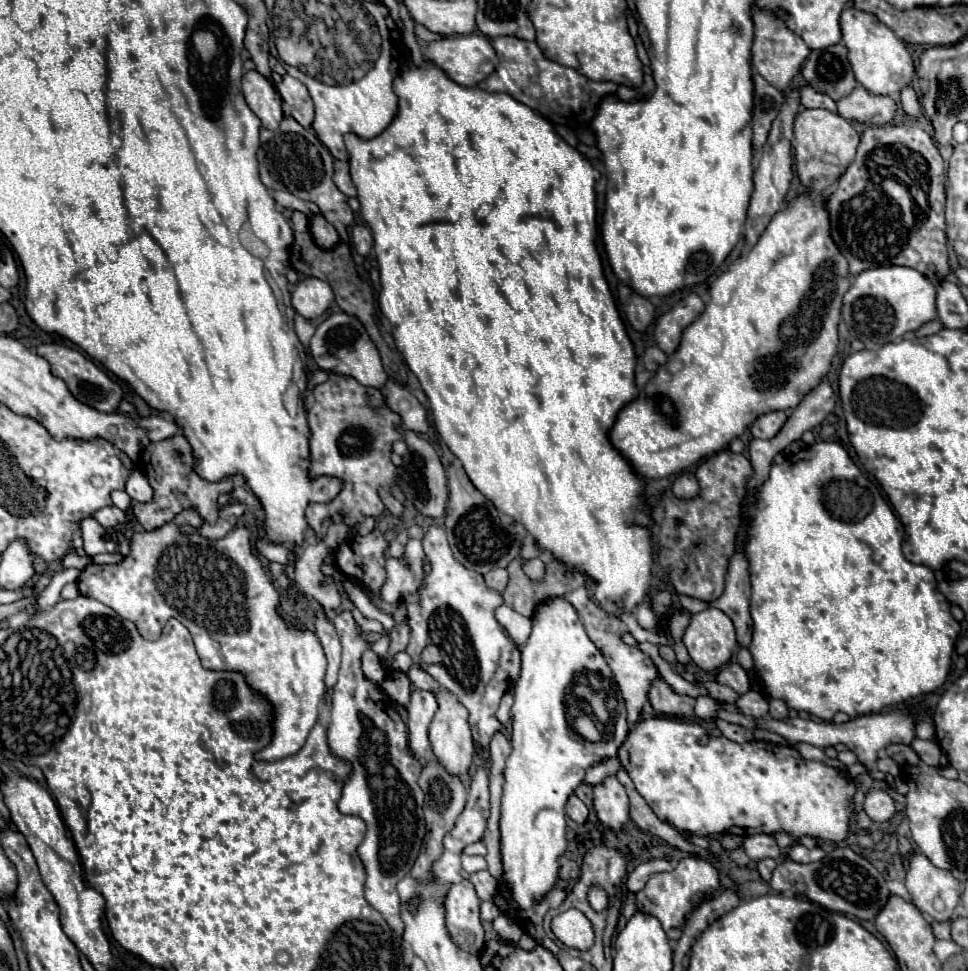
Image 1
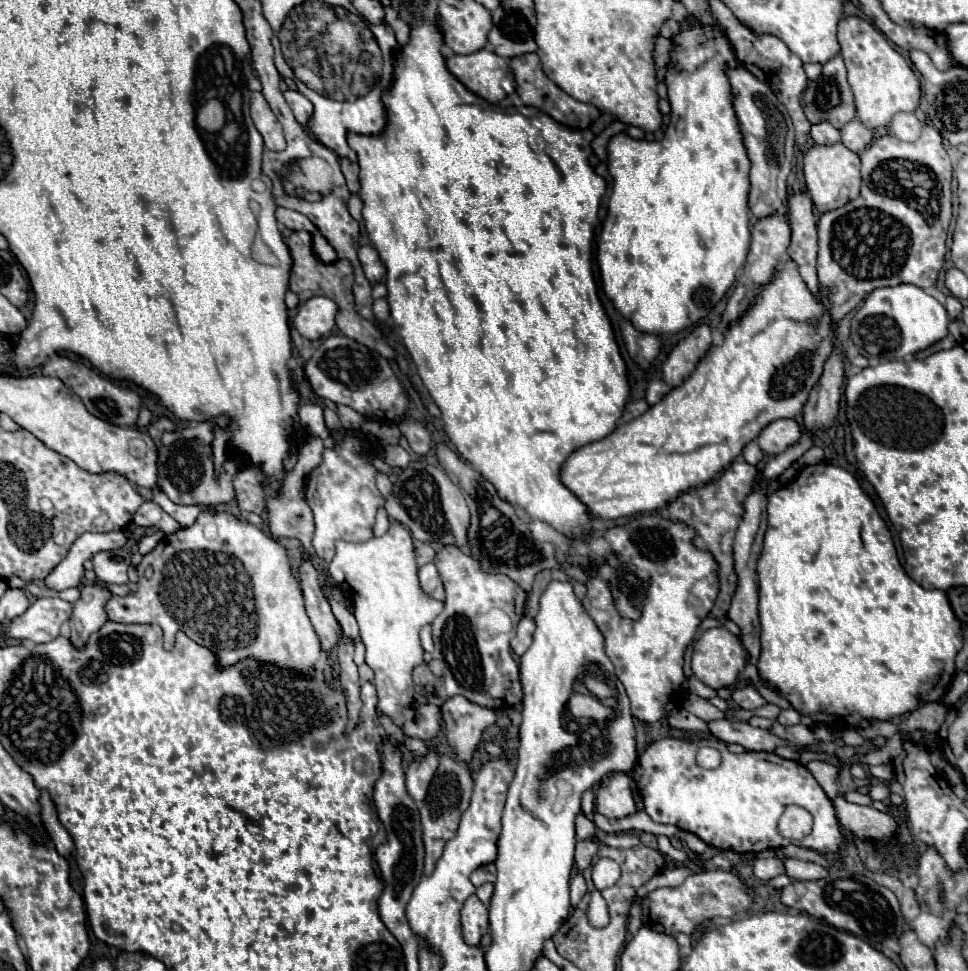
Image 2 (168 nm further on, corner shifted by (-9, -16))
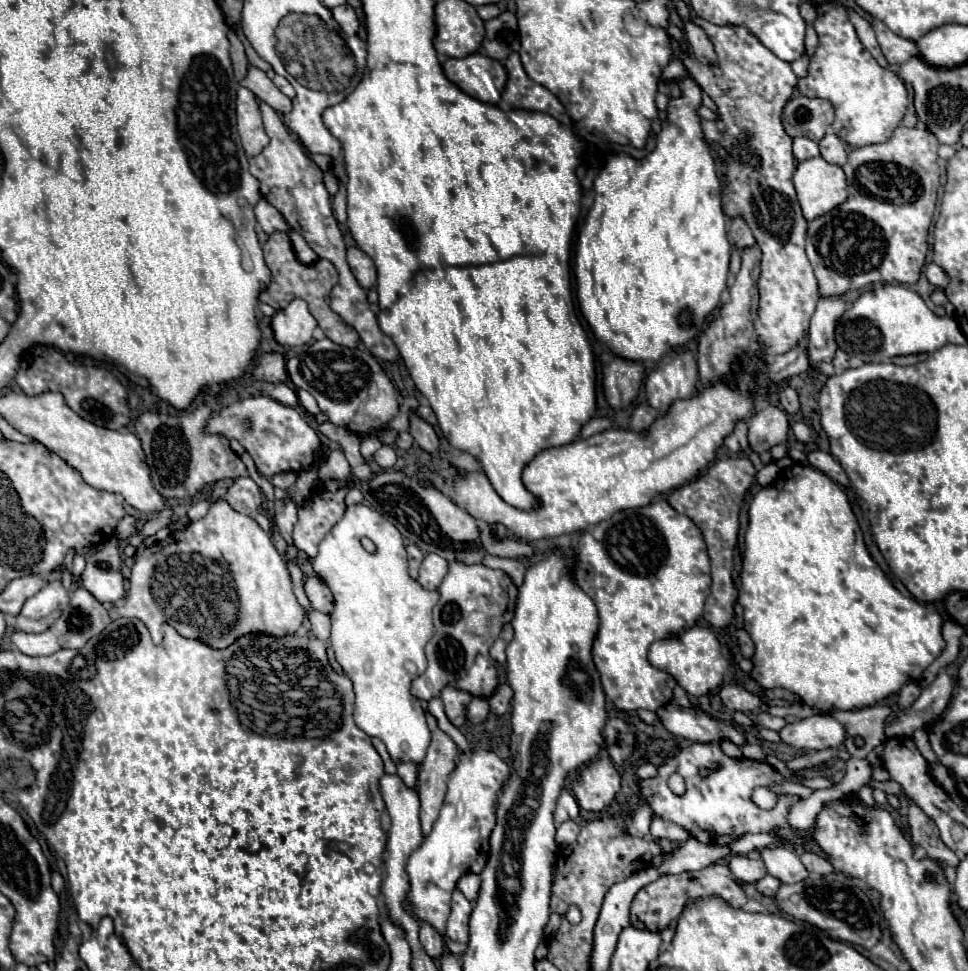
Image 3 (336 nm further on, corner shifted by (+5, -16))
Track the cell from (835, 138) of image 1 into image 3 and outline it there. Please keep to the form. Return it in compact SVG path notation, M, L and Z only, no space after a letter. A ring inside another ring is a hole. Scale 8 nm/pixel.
M821 156L799 162L793 184L803 208L803 216L809 222L847 200L843 168L825 162Z

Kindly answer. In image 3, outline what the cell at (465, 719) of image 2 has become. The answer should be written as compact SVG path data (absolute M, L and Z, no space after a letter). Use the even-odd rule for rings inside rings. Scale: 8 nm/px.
M445 686L441 690L441 700L445 706L445 714L451 720L453 726L461 726L465 722L465 714L467 714L467 706L473 700L473 694L453 688L453 686Z

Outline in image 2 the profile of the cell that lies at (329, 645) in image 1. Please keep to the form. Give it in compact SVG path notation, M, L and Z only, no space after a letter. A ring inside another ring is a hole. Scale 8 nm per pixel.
M303 560L299 574L301 574L301 590L305 596L305 608L311 618L311 624L321 640L321 648L325 652L331 652L339 640L339 622L333 616L327 598L323 596L315 566L309 560Z

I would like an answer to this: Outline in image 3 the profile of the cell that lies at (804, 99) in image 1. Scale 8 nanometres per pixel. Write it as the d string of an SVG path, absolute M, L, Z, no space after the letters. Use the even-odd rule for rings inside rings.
M795 138L793 140L793 156L797 160L809 160L813 156L819 156L819 146L817 142L809 138Z

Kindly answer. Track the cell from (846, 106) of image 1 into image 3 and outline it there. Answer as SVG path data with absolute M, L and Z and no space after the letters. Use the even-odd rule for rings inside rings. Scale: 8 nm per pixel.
M827 132L827 134L819 140L819 152L821 152L821 158L827 160L829 164L843 166L845 160L847 160L845 142L839 140L839 136L835 136L833 132Z

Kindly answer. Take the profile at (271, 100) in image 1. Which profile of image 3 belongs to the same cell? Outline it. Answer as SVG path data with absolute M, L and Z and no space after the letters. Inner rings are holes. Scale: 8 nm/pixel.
M239 88L237 92L237 130L249 158L257 156L269 144L269 136L263 130L257 98L247 88Z

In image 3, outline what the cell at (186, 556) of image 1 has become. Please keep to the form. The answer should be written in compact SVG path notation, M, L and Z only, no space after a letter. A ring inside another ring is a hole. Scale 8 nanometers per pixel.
M217 500L205 518L191 522L187 528L145 548L141 556L135 556L129 598L123 606L111 608L109 616L113 620L123 616L139 618L149 628L155 644L161 642L161 624L167 622L185 638L197 638L211 648L227 648L239 636L251 632L267 632L275 636L295 632L305 618L305 610L293 594L291 576L269 534L255 522L255 518L235 512L225 500Z

